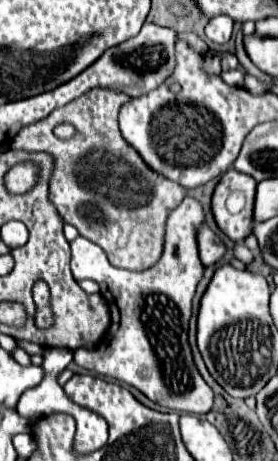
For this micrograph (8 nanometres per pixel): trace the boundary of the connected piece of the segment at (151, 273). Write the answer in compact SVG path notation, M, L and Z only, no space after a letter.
M184 196L178 208L174 208L168 214L164 250L160 260L154 266L140 272L110 266L104 250L82 236L70 242L70 266L74 280L96 280L112 316L112 324L104 340L98 342L98 346L92 350L76 348L74 362L100 376L116 378L138 388L152 402L164 408L194 414L210 412L214 402L214 394L196 370L188 346L188 320L192 310L192 296L204 272L196 244L196 226L202 222L204 212L200 202L190 196Z

